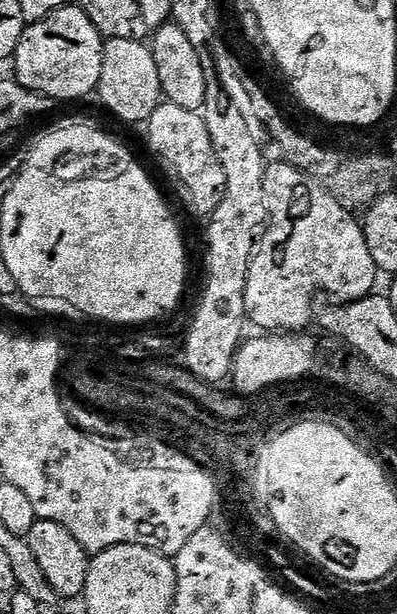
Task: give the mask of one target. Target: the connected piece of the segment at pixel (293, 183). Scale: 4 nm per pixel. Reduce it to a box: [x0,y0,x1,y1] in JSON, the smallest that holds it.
[245,162,379,332]

